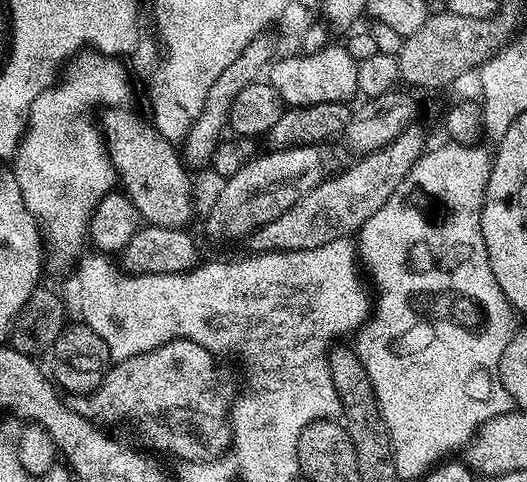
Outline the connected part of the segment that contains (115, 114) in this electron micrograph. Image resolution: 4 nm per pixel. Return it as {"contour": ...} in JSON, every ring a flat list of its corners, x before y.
{"contour":[[112,108,104,115,102,128,108,146,109,156,116,168,117,177,124,187,141,219,147,224,162,226,163,229,185,229,192,216,192,182,177,147,156,131,153,125,146,120,140,120,136,115,128,112,126,108]]}

